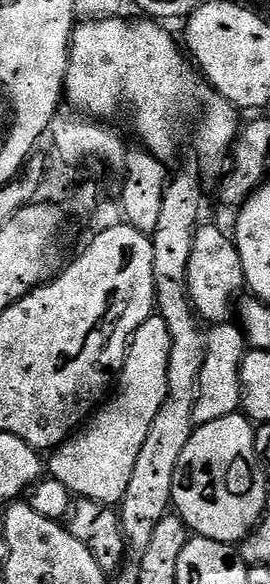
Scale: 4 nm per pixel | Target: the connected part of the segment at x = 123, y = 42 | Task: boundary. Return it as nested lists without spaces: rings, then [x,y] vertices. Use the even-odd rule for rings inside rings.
[[[125,16],[86,19],[75,24],[70,35],[70,62],[66,72],[65,100],[69,108],[91,119],[110,119],[127,105],[134,116],[134,133],[139,137],[141,148],[147,149],[157,159],[167,159],[178,145],[178,132],[186,120],[198,117],[198,157],[206,165],[218,165],[231,156],[238,139],[240,111],[224,95],[220,95],[207,83],[197,68],[192,67],[187,54],[174,42],[166,29],[161,29],[154,19],[125,21]]]

